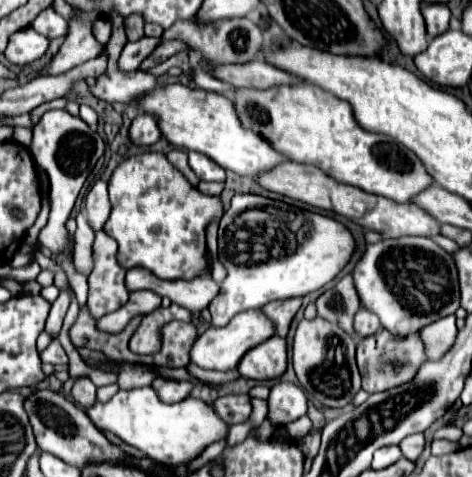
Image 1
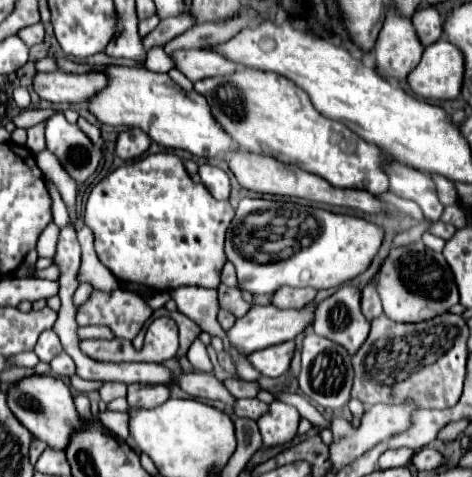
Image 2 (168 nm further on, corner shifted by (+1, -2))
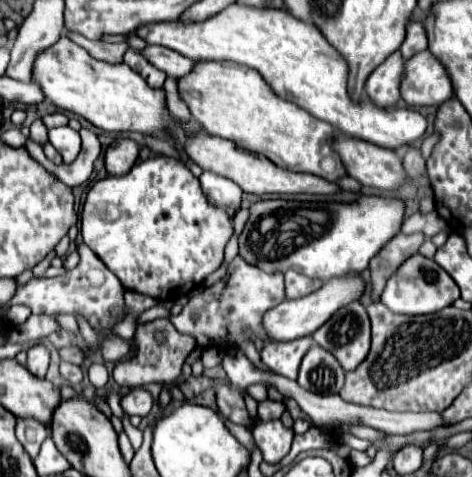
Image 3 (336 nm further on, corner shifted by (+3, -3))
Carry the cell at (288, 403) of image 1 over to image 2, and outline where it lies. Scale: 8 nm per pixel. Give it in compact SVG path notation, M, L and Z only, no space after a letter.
M275 400L269 406L269 412L257 420L261 438L263 438L263 446L271 448L271 446L281 446L281 444L293 440L297 434L299 420L301 420L301 416L293 406Z

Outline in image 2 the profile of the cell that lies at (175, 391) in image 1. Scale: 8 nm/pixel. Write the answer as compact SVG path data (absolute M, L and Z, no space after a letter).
M131 384L127 390L127 402L131 408L155 408L169 400L169 390L163 384Z

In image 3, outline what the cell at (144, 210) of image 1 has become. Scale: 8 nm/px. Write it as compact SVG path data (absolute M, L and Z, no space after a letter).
M157 155L135 163L133 169L121 177L111 175L97 181L89 189L81 213L81 235L85 245L89 245L107 269L121 279L125 289L161 301L177 301L219 269L225 245L233 235L233 217L203 197L199 179L185 165L173 157Z

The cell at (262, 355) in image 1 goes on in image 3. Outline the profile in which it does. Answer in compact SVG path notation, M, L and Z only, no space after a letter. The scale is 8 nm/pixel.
M301 337L287 343L265 343L261 349L261 361L277 375L297 379L299 363L307 353L309 345L313 345L311 337Z

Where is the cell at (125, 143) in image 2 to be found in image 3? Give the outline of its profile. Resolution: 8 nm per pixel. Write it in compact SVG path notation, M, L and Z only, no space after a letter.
M117 139L105 151L105 167L109 175L125 175L139 157L139 143L133 139Z

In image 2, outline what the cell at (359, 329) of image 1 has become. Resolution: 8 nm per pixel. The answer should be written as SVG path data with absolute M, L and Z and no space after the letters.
M375 278L361 292L361 310L363 310L363 314L365 314L367 320L373 320L373 318L377 318L377 316L383 314L379 294L375 292Z

